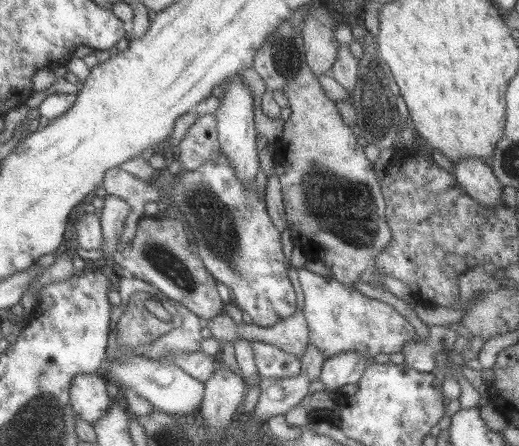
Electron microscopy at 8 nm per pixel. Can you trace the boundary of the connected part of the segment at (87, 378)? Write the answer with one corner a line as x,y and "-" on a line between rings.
101,372
79,374
73,378
70,396
74,410
79,417
93,426
102,420
111,406
118,401
118,398
109,396
108,382
109,379

